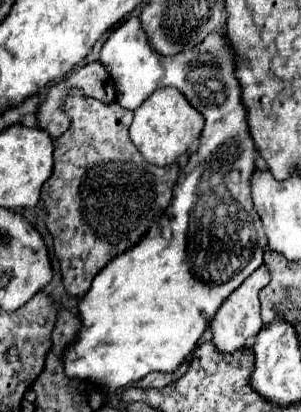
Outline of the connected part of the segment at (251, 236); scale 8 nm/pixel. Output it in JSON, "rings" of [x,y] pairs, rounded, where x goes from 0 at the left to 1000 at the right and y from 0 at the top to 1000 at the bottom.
{"rings":[[[435,39],[349,102],[336,121],[336,155],[375,189],[389,248],[402,257],[449,267],[522,214],[581,209],[641,257],[654,257],[654,267],[668,267],[681,286],[661,354],[628,379],[621,403],[588,432],[575,456],[581,485],[555,500],[548,524],[495,553],[482,578],[468,578],[442,607],[422,607],[362,636],[256,738],[269,811],[256,816],[256,830],[223,840],[209,854],[216,908],[223,917],[296,922],[349,937],[355,951],[382,951],[462,927],[495,903],[575,903],[635,859],[741,728],[874,641],[887,578],[834,485],[834,422],[847,417],[854,359],[827,325],[814,257],[801,257],[801,209],[787,209],[774,170],[774,117],[761,112],[748,83],[694,83],[654,112],[601,112],[581,136],[542,136],[508,121],[468,49]]]}

